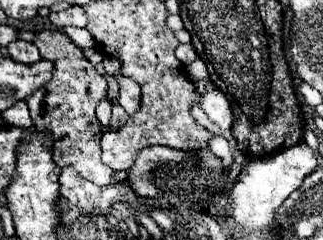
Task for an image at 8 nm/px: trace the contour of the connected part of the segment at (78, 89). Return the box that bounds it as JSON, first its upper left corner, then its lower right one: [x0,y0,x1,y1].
[27,29,127,185]

